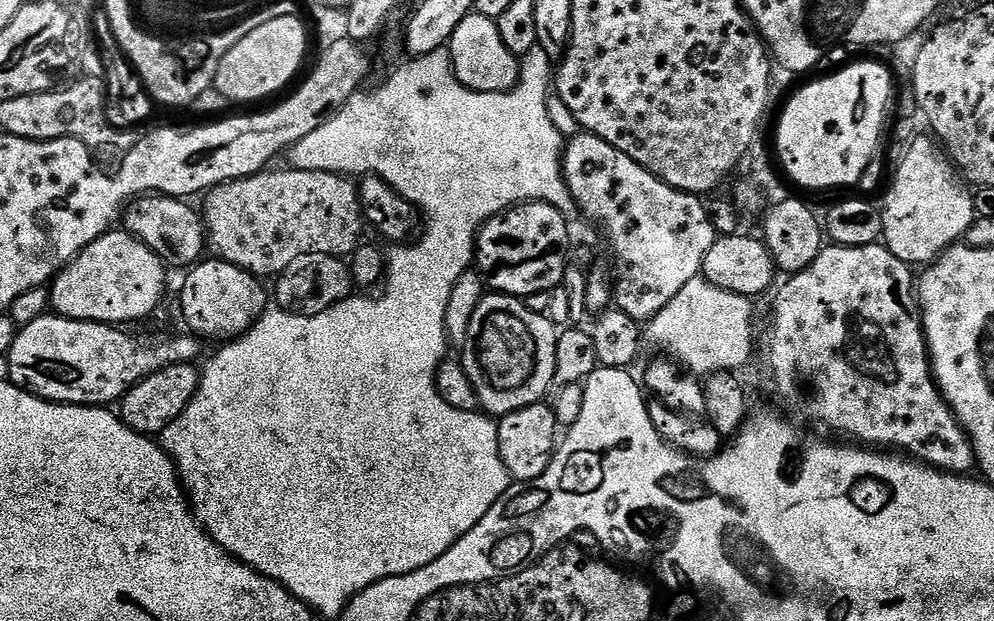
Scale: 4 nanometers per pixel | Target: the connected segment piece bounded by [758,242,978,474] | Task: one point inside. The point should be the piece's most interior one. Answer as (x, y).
(845, 348)

